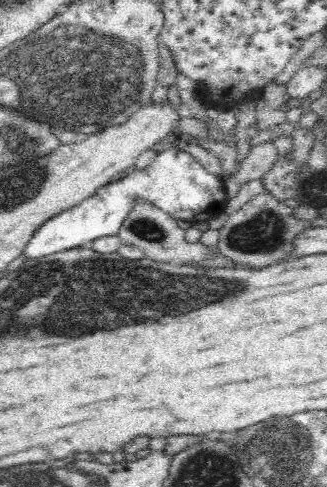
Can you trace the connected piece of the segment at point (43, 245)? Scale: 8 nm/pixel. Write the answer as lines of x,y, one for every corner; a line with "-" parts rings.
161,147
153,164
147,168
136,169
126,174
124,178
110,182
94,192
93,196
83,200
81,204
47,220
33,234
23,250
23,255
27,259
41,258
54,252
83,247
102,236
117,235
125,218
137,204
137,200
146,200
149,204
164,210
175,220
181,218
199,223
217,218
224,212
229,199
223,180
214,172
207,170
187,152
173,147

